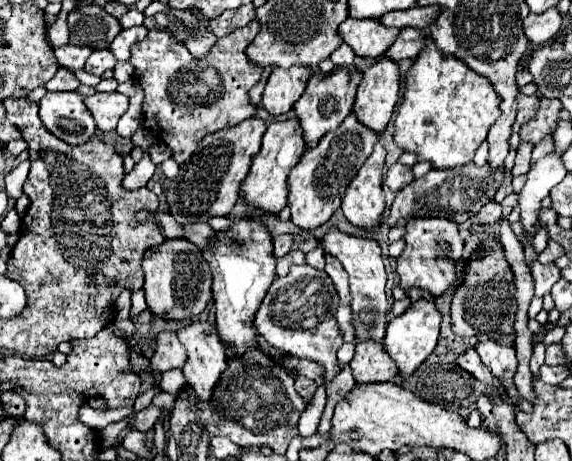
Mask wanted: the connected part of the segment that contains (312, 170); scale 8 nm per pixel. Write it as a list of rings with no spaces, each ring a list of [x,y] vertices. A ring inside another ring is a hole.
[[[349,114],[345,122],[323,136],[319,144],[311,150],[307,150],[299,164],[291,170],[287,186],[289,186],[289,196],[287,196],[287,206],[291,208],[291,222],[301,228],[301,230],[313,230],[325,222],[331,220],[333,212],[341,206],[341,198],[345,196],[345,188],[349,182],[355,178],[363,162],[369,158],[373,152],[373,146],[377,144],[377,134],[369,128],[365,128],[355,114]]]

